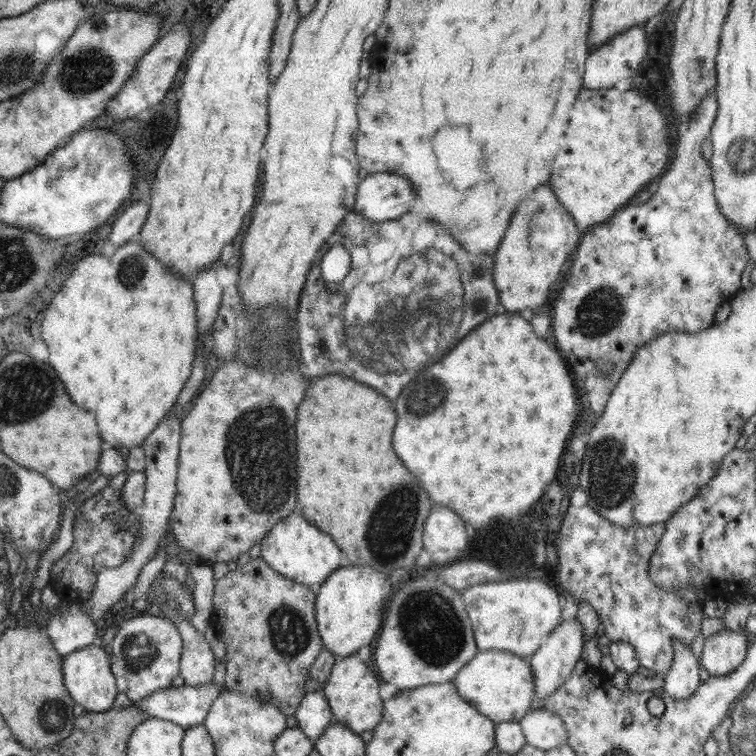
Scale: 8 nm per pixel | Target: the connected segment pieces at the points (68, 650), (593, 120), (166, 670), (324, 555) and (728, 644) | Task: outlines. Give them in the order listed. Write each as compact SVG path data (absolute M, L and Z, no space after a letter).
M68 603L58 613L54 613L45 631L55 651L63 657L99 641L96 623L79 603Z
M615 87L598 90L582 88L566 122L561 148L554 160L549 182L559 202L574 217L578 230L585 234L592 226L610 220L638 190L660 178L667 170L672 158L670 139L675 128L668 124L668 118L649 98L636 94L634 90L621 92Z
M135 614L120 624L117 634L112 642L111 670L116 677L118 693L123 693L132 704L149 698L155 691L172 687L172 681L180 674L180 662L183 652L183 641L179 631L169 619L149 614Z
M290 513L277 522L259 541L260 557L270 564L270 567L303 585L322 584L326 578L345 563L343 552L328 533L322 532L298 513Z
M723 629L704 642L700 663L710 676L730 674L747 658L748 640L741 632Z

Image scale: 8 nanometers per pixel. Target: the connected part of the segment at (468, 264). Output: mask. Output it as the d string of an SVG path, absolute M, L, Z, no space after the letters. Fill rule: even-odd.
M348 212L346 217L340 221L336 230L329 236L329 239L322 245L322 248L316 253L316 256L314 256L313 264L298 301L294 329L298 345L300 345L300 360L304 363L304 367L306 367L306 370L304 370L305 378L314 381L318 377L332 373L346 375L346 377L376 389L394 402L402 392L402 389L420 374L425 367L440 362L444 354L448 354L454 346L458 346L458 340L462 340L462 336L466 336L468 332L486 319L505 313L502 303L500 303L498 298L498 288L496 288L493 280L494 260L495 258L490 253L480 253L480 255L468 253L466 249L462 249L460 241L454 239L454 235L448 232L444 226L438 226L436 222L430 222L430 219L420 217L418 214L407 213L387 221L370 221L370 219L358 212ZM408 242L416 251L411 256L408 256ZM336 244L346 247L346 250L350 252L351 266L347 282L337 285L336 292L331 294L329 288L327 288L327 283L322 279L320 261L326 254L326 251Z

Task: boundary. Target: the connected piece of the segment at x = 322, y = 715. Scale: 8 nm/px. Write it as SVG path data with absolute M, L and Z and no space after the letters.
M322 691L305 692L294 714L298 721L297 728L312 742L316 742L324 730L334 722L332 711L325 699Z

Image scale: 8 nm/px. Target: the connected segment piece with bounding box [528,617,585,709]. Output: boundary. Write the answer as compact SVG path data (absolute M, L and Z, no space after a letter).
M577 617L574 620L563 621L535 651L535 655L528 658L532 673L534 673L536 686L532 708L542 708L542 700L566 682L582 656L585 656L584 628L582 624Z

